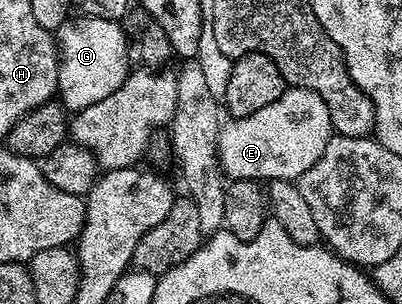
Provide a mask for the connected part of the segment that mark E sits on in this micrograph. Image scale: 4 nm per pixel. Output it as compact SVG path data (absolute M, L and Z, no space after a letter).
M289 86L267 108L226 121L217 137L217 155L226 179L299 180L327 148L335 131L323 96L303 86Z

